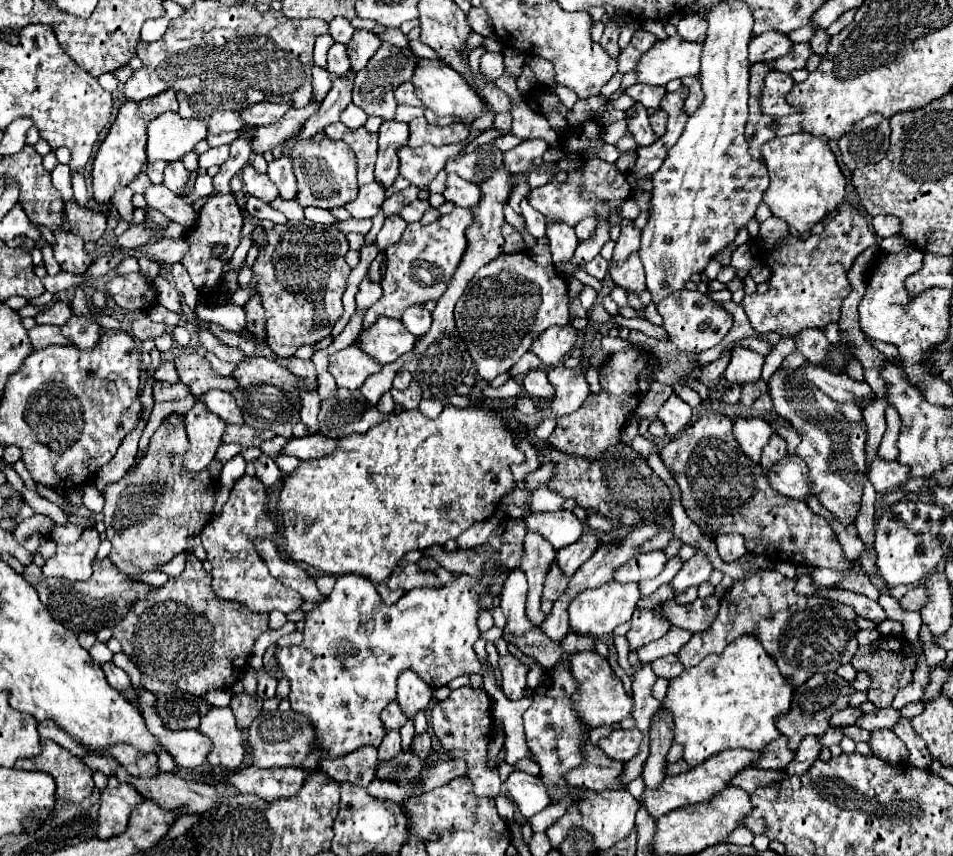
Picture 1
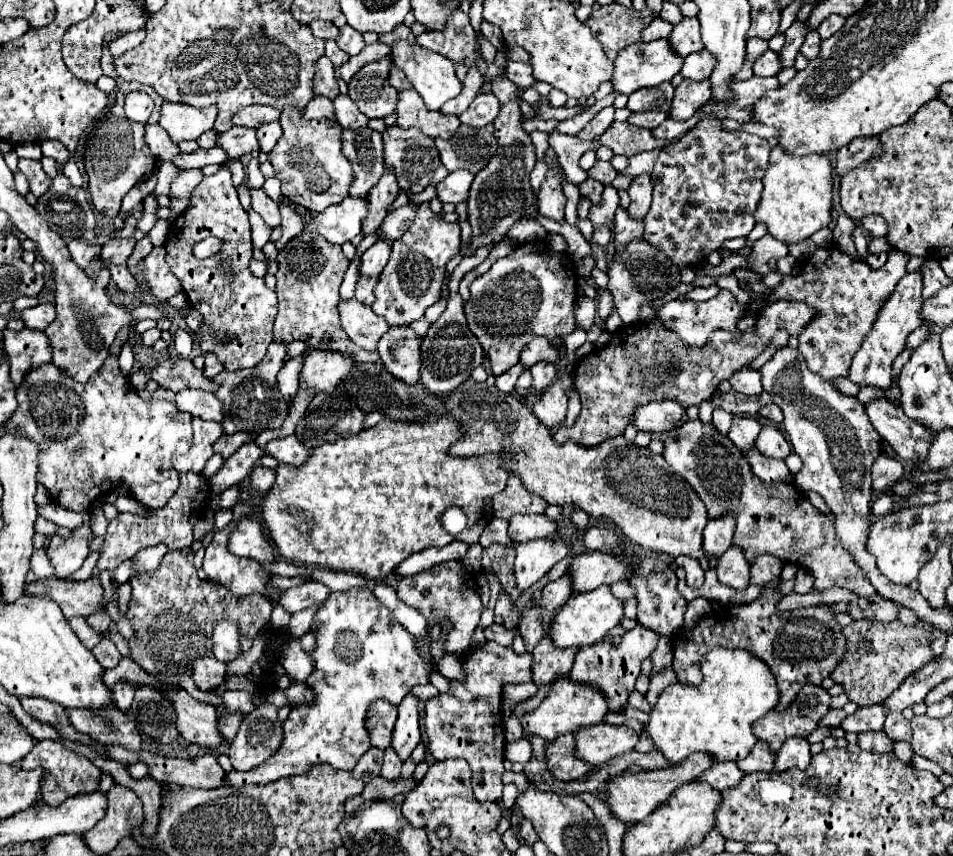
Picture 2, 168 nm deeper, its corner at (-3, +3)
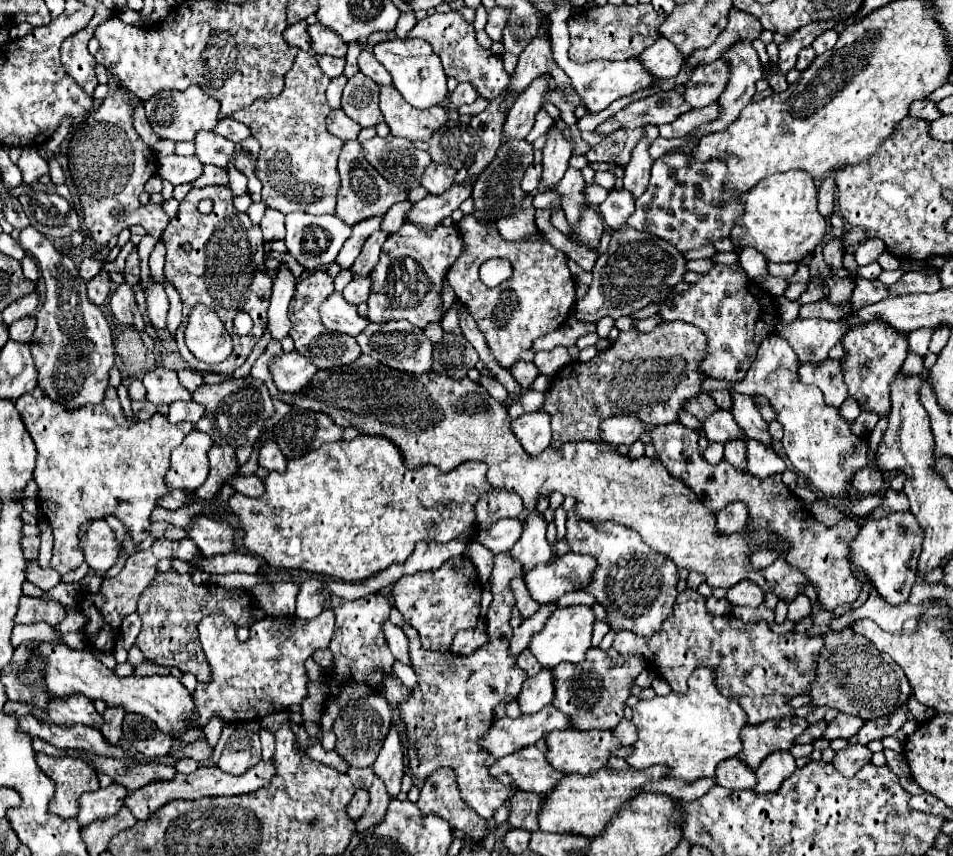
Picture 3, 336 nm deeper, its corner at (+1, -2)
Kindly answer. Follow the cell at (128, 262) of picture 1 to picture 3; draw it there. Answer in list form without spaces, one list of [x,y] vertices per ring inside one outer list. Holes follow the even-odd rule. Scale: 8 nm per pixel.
[[[33,226],[21,230],[21,248],[37,260],[41,276],[45,280],[45,302],[37,310],[37,328],[31,340],[31,354],[39,370],[39,386],[63,402],[69,410],[85,404],[99,404],[103,400],[105,388],[109,384],[109,370],[115,360],[113,336],[109,322],[105,320],[99,306],[87,298],[85,280],[79,276],[75,262],[59,252],[49,238],[39,234]]]

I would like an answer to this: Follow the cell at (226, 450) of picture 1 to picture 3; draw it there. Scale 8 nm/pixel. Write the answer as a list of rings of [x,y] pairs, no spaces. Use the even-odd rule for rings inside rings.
[[[173,490],[173,492],[167,494],[167,500],[165,498],[159,500],[159,506],[167,508],[167,510],[177,510],[177,508],[187,506],[193,498],[195,498],[195,494],[187,494],[187,492],[181,492],[181,490]]]

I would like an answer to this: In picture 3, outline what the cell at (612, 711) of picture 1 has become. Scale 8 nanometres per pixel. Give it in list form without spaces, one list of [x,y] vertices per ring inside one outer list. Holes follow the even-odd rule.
[[[549,704],[535,714],[525,714],[515,720],[507,716],[495,720],[487,736],[481,740],[481,746],[495,758],[503,758],[515,750],[521,750],[523,746],[539,742],[551,730],[563,728],[573,728],[573,720]]]

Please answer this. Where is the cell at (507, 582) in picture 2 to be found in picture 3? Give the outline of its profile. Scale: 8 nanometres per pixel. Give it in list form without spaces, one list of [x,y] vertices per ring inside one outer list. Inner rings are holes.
[[[517,576],[517,578],[511,580],[511,590],[515,594],[517,608],[519,608],[521,616],[523,618],[529,618],[531,614],[535,614],[535,610],[539,608],[539,604],[531,598],[531,594],[529,594],[529,590],[527,590],[527,586],[525,586],[525,582],[523,582],[521,576]]]

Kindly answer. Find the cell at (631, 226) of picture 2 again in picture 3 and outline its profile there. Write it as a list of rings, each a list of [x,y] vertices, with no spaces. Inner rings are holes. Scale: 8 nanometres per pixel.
[[[611,190],[607,200],[599,204],[599,212],[605,224],[613,230],[627,226],[627,218],[633,214],[633,210],[635,210],[635,200],[631,198],[631,194],[627,194],[627,190],[621,190],[621,192]]]

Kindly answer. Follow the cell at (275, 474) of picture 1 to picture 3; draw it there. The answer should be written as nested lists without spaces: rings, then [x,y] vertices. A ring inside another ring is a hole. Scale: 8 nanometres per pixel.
[[[243,476],[243,478],[231,478],[229,482],[237,492],[241,492],[243,496],[261,496],[265,490],[265,484],[259,476]]]

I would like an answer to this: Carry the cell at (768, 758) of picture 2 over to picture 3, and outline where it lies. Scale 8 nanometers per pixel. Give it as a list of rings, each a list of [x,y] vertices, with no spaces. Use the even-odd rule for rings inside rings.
[[[729,758],[727,762],[721,762],[715,778],[719,786],[729,790],[753,788],[757,784],[755,772],[745,762],[739,762],[739,758]]]

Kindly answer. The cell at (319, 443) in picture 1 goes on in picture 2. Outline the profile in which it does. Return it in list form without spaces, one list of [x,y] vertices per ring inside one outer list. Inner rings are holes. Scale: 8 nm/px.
[[[293,435],[269,441],[265,447],[265,453],[275,457],[279,463],[287,463],[295,467],[299,467],[309,457],[309,449]]]

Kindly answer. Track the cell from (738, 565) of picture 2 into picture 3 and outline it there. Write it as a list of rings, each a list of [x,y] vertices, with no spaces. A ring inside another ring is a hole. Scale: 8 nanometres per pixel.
[[[739,582],[727,590],[727,600],[733,606],[759,606],[763,602],[763,590],[755,582]]]

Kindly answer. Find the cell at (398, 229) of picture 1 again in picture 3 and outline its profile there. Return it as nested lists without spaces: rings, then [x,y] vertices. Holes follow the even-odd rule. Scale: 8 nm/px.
[[[355,276],[343,290],[343,296],[351,304],[361,304],[367,302],[371,292],[371,276]]]

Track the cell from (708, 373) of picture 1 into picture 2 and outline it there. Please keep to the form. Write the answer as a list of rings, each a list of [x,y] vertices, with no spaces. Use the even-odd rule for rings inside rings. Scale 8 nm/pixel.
[[[777,301],[771,303],[763,315],[759,315],[757,323],[755,323],[755,333],[741,333],[741,339],[735,339],[733,333],[729,331],[713,331],[711,337],[707,339],[707,343],[703,347],[693,347],[687,345],[683,341],[679,341],[679,337],[675,337],[675,333],[671,333],[669,329],[663,329],[663,323],[659,323],[657,319],[653,323],[635,323],[635,325],[625,325],[621,327],[617,333],[613,333],[613,337],[607,341],[607,345],[603,349],[595,349],[593,353],[589,353],[587,357],[581,357],[575,365],[573,371],[573,381],[575,381],[575,389],[581,395],[581,413],[575,419],[575,423],[571,427],[561,425],[557,429],[557,433],[553,435],[553,439],[557,443],[565,443],[565,441],[577,441],[585,447],[591,445],[599,445],[605,439],[611,439],[615,435],[623,435],[625,427],[629,425],[629,417],[631,413],[649,401],[663,401],[663,399],[673,399],[679,401],[685,409],[691,405],[701,405],[701,401],[707,401],[719,387],[721,381],[729,379],[731,373],[743,369],[751,359],[755,359],[771,341],[771,337],[775,335],[777,329],[787,329],[789,335],[799,335],[803,325],[807,325],[807,321],[811,321],[811,317],[815,317],[815,309],[811,309],[809,305],[797,303],[797,301]],[[623,359],[627,359],[627,377],[623,375]]]

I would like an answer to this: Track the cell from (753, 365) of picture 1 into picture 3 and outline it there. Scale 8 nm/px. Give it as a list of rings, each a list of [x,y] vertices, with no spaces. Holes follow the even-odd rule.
[[[731,392],[731,414],[747,438],[755,438],[755,440],[771,444],[767,422],[761,418],[759,408],[755,406],[755,400],[751,396]]]

